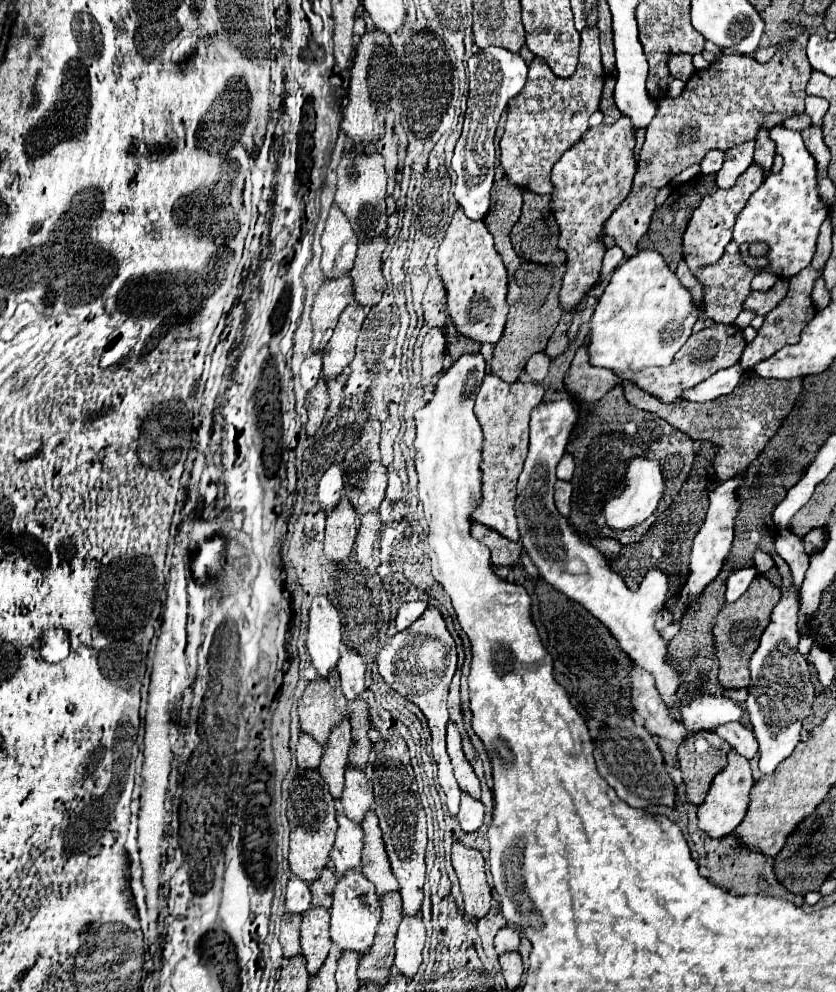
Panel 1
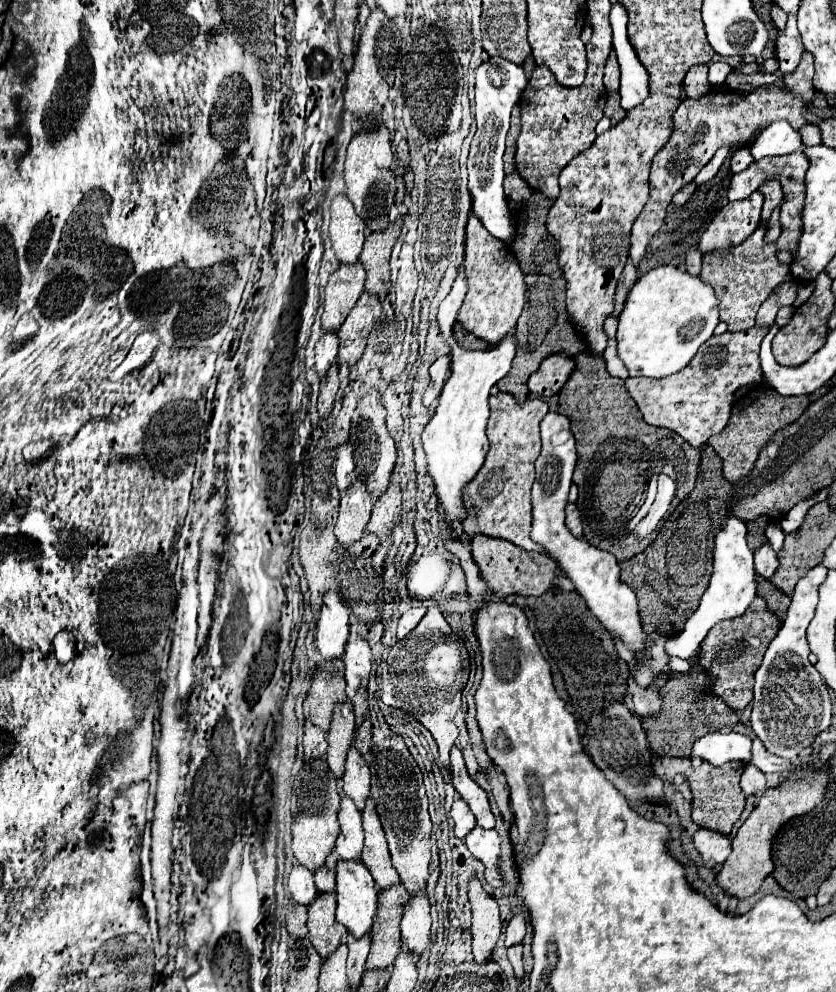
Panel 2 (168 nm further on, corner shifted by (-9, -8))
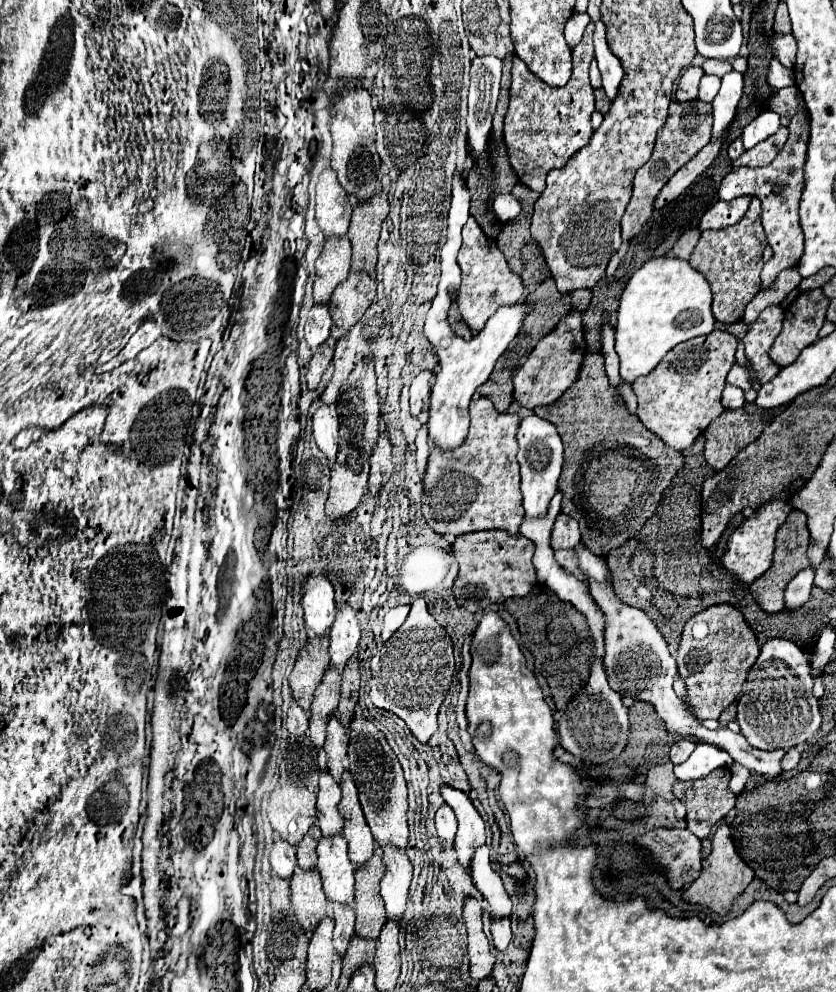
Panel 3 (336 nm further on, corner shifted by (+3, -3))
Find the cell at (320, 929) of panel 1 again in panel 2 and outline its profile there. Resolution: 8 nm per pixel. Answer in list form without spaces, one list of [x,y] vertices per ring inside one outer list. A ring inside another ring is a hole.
[[[318,894],[316,900],[308,906],[310,942],[322,960],[326,960],[342,944],[344,936],[344,926],[334,920],[334,910],[336,894]]]

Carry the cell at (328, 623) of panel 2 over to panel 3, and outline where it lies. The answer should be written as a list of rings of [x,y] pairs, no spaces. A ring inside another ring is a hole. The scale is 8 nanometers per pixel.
[[[308,575],[302,583],[302,589],[304,589],[302,609],[306,627],[314,635],[326,635],[336,615],[334,587],[330,579],[324,575]]]

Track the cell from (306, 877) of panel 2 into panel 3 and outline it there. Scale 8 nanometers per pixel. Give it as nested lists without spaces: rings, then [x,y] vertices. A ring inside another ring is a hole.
[[[276,837],[270,851],[270,865],[274,875],[282,879],[290,879],[296,867],[296,849],[290,843],[284,843],[284,839]]]

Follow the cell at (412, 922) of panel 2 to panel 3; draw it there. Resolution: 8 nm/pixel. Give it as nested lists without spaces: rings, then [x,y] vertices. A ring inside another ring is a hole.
[[[380,847],[380,849],[382,849],[382,861],[386,865],[384,877],[380,879],[380,895],[386,903],[386,911],[398,919],[404,913],[406,903],[408,903],[408,887],[412,881],[412,863],[406,857],[406,853],[396,849],[396,847]]]

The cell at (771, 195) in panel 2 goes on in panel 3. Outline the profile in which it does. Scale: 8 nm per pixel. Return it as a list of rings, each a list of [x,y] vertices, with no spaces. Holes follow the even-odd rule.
[[[752,199],[748,213],[740,223],[722,229],[722,231],[704,231],[700,243],[696,245],[690,265],[696,271],[704,273],[712,293],[712,313],[720,323],[736,323],[744,317],[744,307],[752,301],[752,297],[760,291],[760,271],[762,271],[762,253],[766,249],[766,235],[760,223],[760,199]]]

